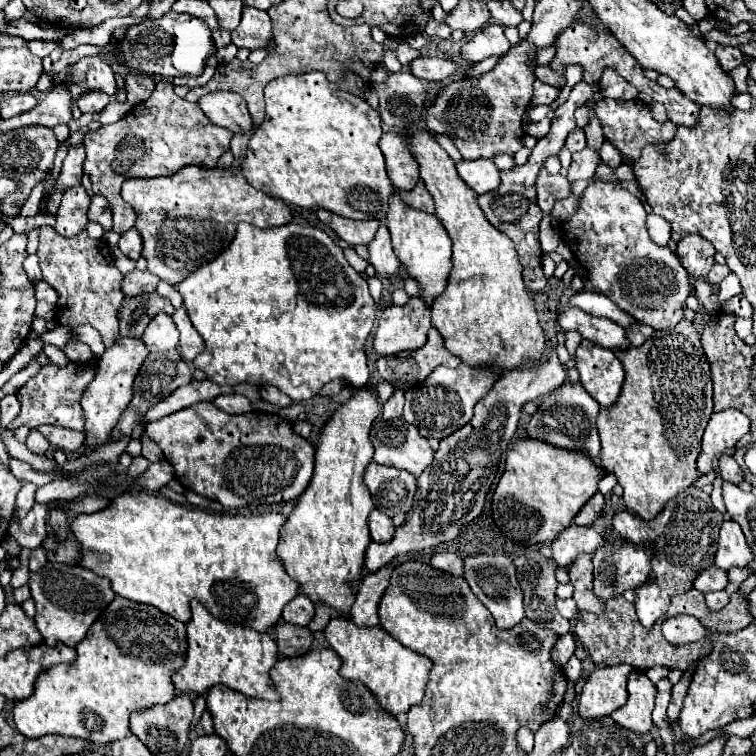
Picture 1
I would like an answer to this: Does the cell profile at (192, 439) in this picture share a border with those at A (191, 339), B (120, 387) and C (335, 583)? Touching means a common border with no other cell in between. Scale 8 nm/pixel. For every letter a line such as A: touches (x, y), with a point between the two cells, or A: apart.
A: apart
B: apart
C: touches (312, 474)

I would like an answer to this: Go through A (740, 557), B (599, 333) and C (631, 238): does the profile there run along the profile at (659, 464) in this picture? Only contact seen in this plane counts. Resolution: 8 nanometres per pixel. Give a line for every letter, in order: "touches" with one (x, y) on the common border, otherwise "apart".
A: apart
B: touches (623, 351)
C: touches (671, 327)

